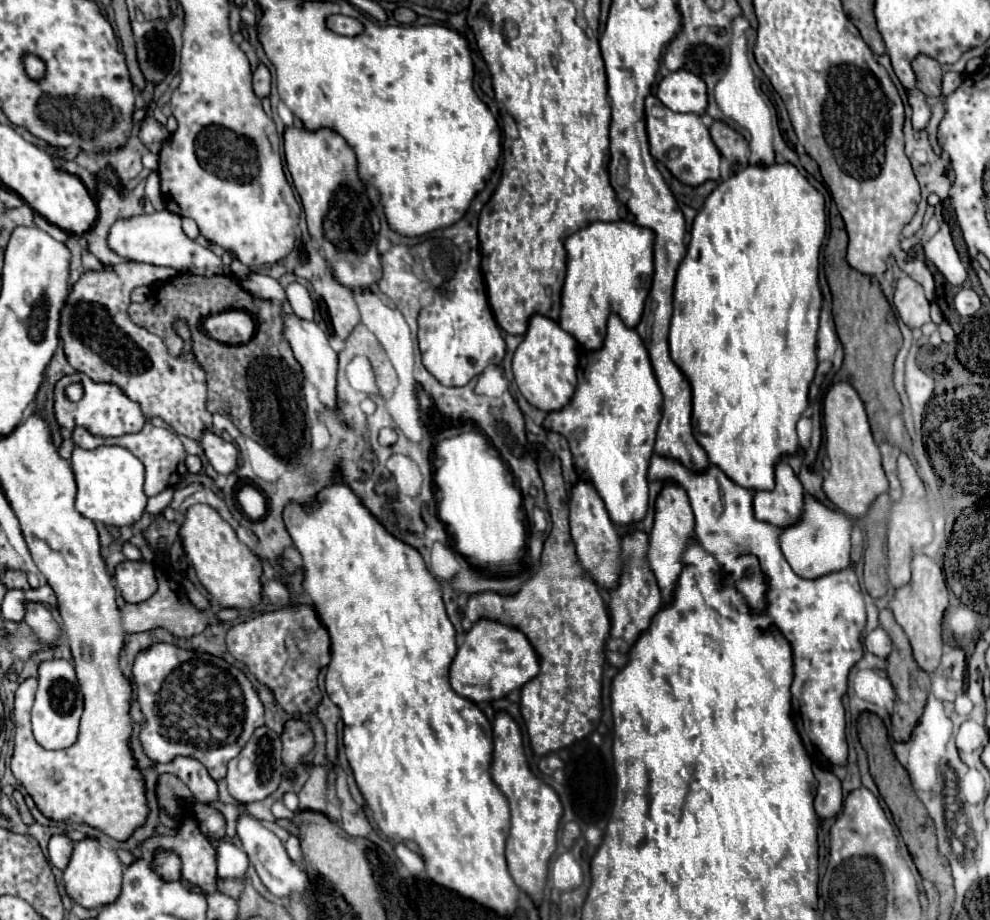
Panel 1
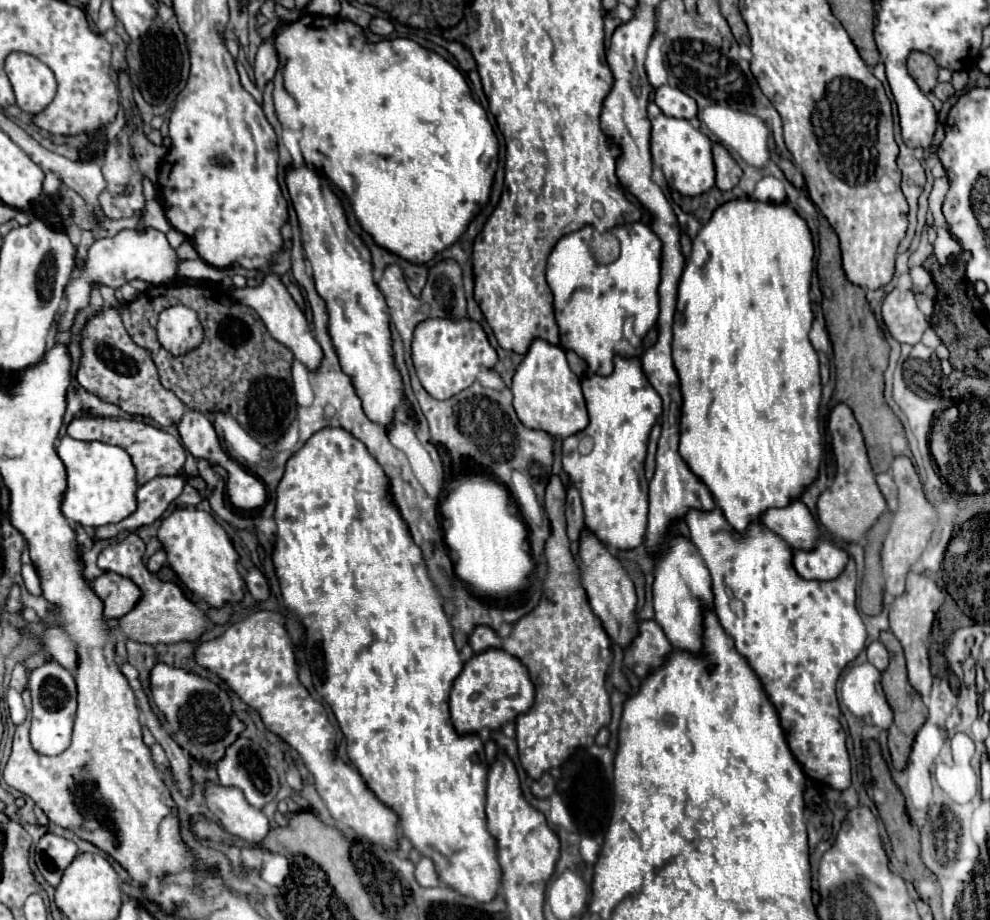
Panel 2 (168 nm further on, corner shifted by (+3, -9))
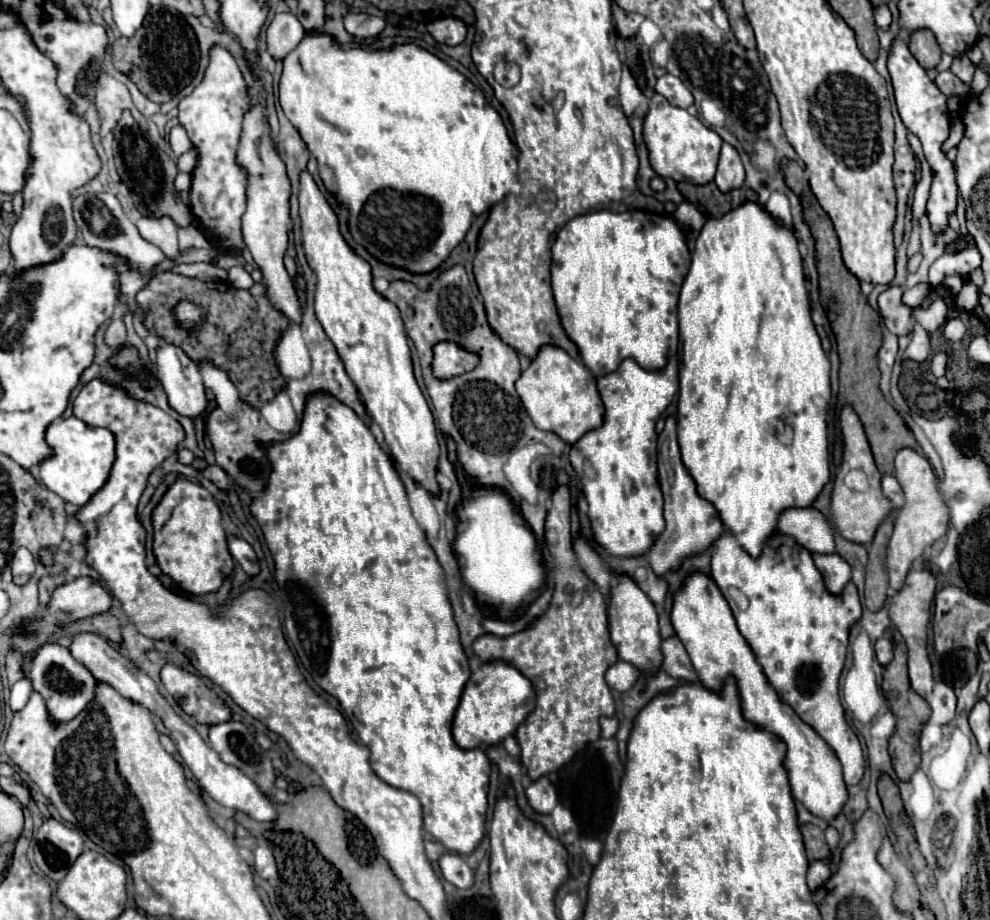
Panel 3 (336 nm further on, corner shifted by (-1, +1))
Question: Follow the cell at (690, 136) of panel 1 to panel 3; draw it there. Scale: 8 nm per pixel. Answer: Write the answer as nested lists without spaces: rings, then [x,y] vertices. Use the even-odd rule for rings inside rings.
[[[660,94],[650,98],[650,110],[644,120],[644,140],[650,150],[652,168],[658,176],[690,184],[708,184],[714,180],[722,138],[706,128],[698,116],[690,116],[686,110],[670,106]]]

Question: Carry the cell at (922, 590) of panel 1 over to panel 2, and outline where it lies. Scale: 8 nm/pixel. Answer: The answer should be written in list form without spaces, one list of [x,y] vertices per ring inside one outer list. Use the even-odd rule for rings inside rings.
[[[910,572],[906,578],[906,592],[902,596],[898,596],[890,608],[890,630],[894,632],[894,636],[900,640],[902,648],[904,648],[906,666],[908,666],[908,682],[920,696],[928,696],[930,686],[932,686],[926,640],[930,636],[934,616],[936,616],[938,608],[942,606],[942,602],[944,602],[944,594],[930,578],[926,578],[924,574]]]

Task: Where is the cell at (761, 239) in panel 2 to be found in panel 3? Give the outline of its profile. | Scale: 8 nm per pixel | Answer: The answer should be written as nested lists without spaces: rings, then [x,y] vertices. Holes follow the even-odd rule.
[[[744,202],[740,204],[738,208],[730,210],[728,214],[724,214],[722,218],[718,220],[706,220],[698,240],[696,240],[696,250],[694,250],[694,256],[692,256],[692,266],[690,266],[690,272],[688,276],[684,278],[684,284],[682,284],[682,290],[680,290],[680,300],[678,300],[678,324],[680,324],[680,344],[678,344],[678,376],[680,376],[680,394],[678,394],[678,444],[680,444],[680,452],[682,452],[682,462],[684,466],[688,468],[688,472],[692,474],[692,478],[696,480],[696,486],[698,486],[698,492],[702,498],[710,500],[716,510],[720,512],[720,518],[724,522],[724,526],[736,536],[736,540],[742,544],[742,548],[750,554],[750,556],[758,556],[762,552],[762,546],[766,542],[766,538],[774,532],[776,528],[776,520],[778,520],[778,514],[784,510],[784,508],[790,508],[790,506],[798,506],[798,508],[804,508],[804,506],[810,506],[814,502],[814,498],[822,492],[824,484],[828,482],[830,478],[830,464],[828,464],[828,434],[826,434],[826,414],[828,414],[828,402],[830,402],[830,362],[828,362],[828,356],[824,354],[822,350],[822,344],[820,344],[820,338],[816,334],[816,328],[812,324],[812,318],[810,318],[810,302],[808,302],[808,292],[806,292],[806,278],[804,278],[804,266],[802,266],[802,254],[800,254],[800,240],[794,236],[794,232],[790,228],[784,228],[772,214],[768,214],[760,204],[756,202]],[[780,418],[788,418],[788,422],[794,426],[794,440],[790,446],[784,446],[776,440],[776,430],[780,428],[782,430],[782,422]]]

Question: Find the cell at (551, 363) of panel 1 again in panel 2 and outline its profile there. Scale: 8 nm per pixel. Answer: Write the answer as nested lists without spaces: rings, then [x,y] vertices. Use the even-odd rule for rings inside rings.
[[[534,340],[522,364],[516,368],[512,378],[514,410],[522,424],[530,430],[542,430],[550,436],[568,438],[588,426],[588,412],[580,380],[572,374],[566,354],[560,346]]]

